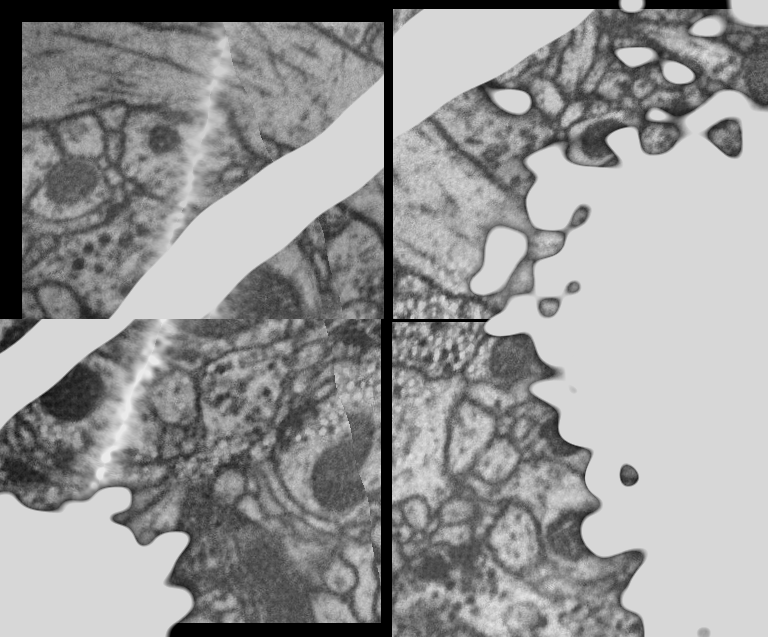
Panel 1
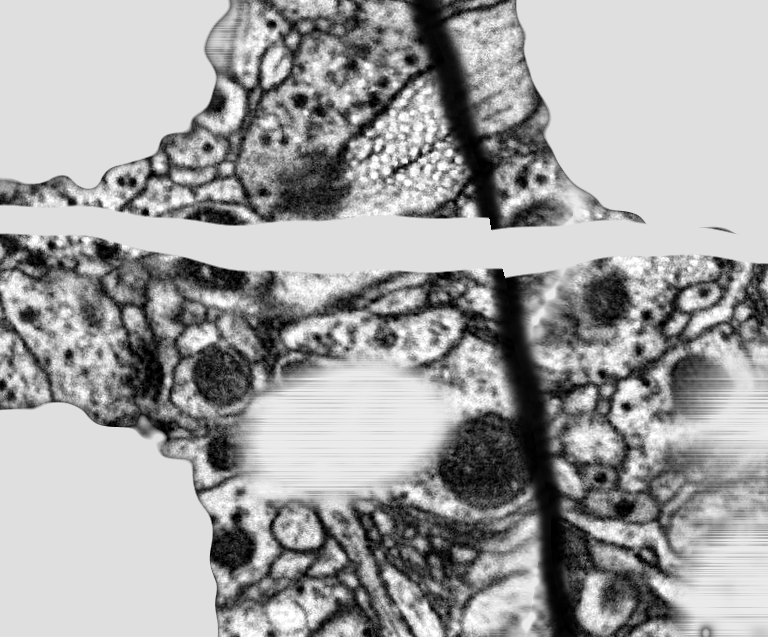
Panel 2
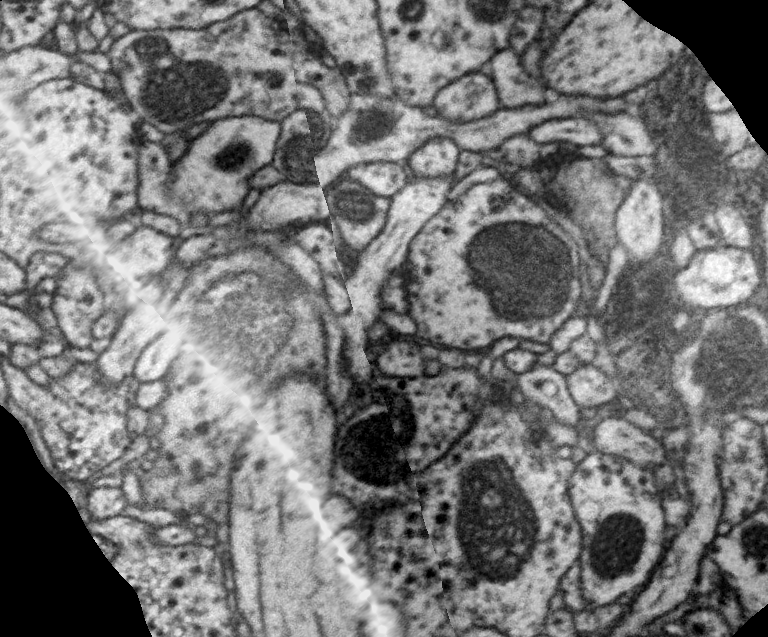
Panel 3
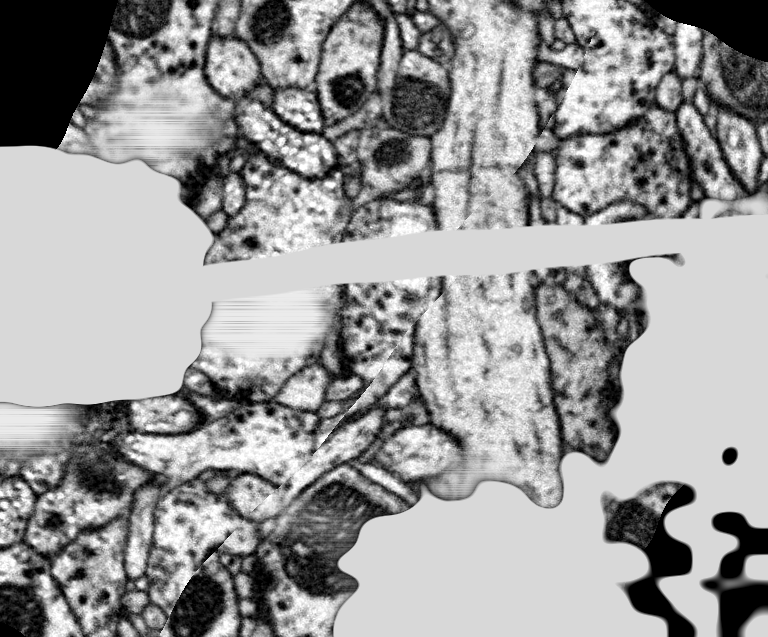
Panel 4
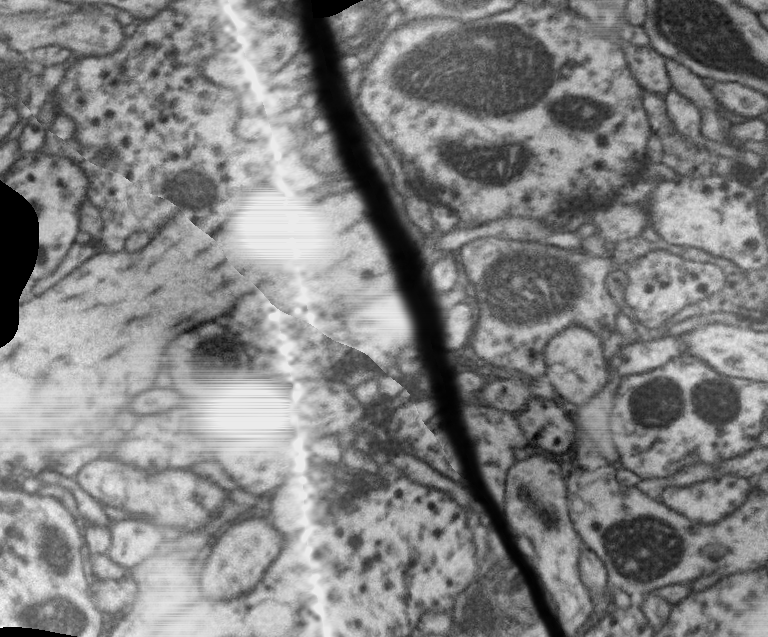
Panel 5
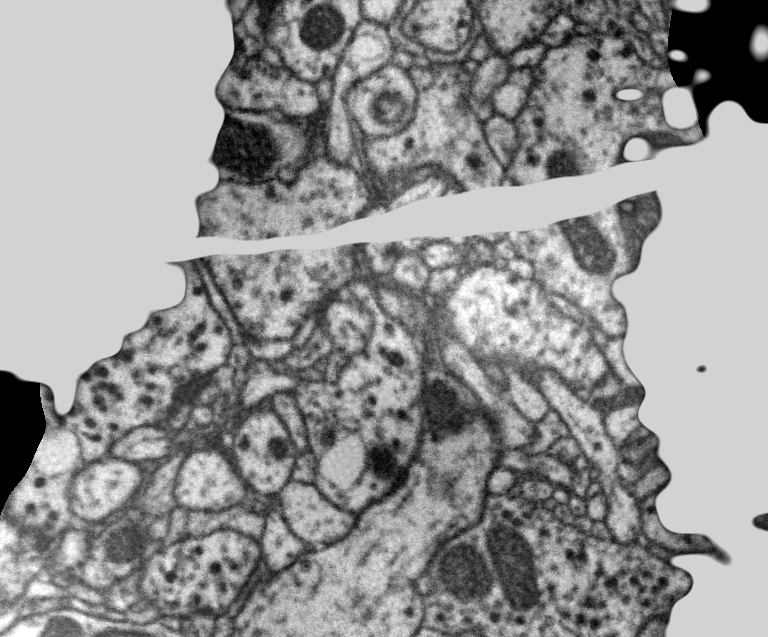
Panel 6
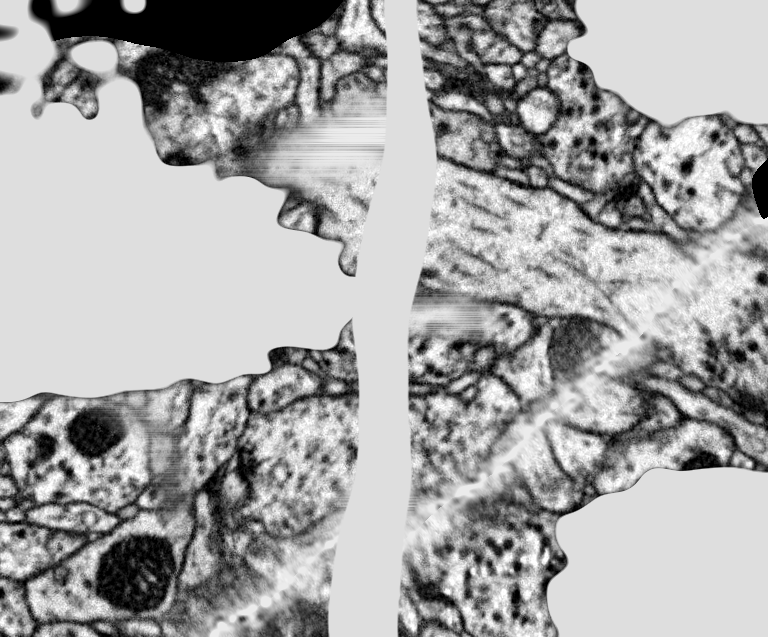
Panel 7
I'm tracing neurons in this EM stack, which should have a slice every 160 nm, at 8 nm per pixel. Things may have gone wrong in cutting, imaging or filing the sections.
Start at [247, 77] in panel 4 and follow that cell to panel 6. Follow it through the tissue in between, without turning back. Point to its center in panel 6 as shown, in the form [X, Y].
[101, 488]

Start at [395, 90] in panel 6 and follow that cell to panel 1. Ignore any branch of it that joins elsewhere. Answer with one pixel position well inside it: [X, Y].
[176, 400]

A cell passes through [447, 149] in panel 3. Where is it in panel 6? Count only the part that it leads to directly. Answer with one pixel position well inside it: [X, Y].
[207, 479]

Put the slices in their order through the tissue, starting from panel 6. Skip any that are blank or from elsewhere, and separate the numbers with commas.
6, 5, 7, 4, 1, 2, 3

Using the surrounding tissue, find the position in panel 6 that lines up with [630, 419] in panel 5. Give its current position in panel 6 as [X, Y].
[312, 43]

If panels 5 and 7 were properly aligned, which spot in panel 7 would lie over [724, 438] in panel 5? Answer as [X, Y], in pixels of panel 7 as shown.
[50, 486]

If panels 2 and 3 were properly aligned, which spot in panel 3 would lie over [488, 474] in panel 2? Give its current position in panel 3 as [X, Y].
[536, 257]

